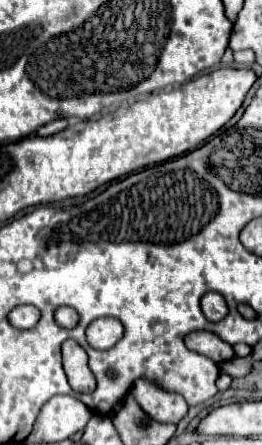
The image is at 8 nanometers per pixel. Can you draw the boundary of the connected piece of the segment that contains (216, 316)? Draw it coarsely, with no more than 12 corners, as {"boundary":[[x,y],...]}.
{"boundary":[[207,293],[201,309],[209,321],[227,315],[227,303],[219,293]]}

